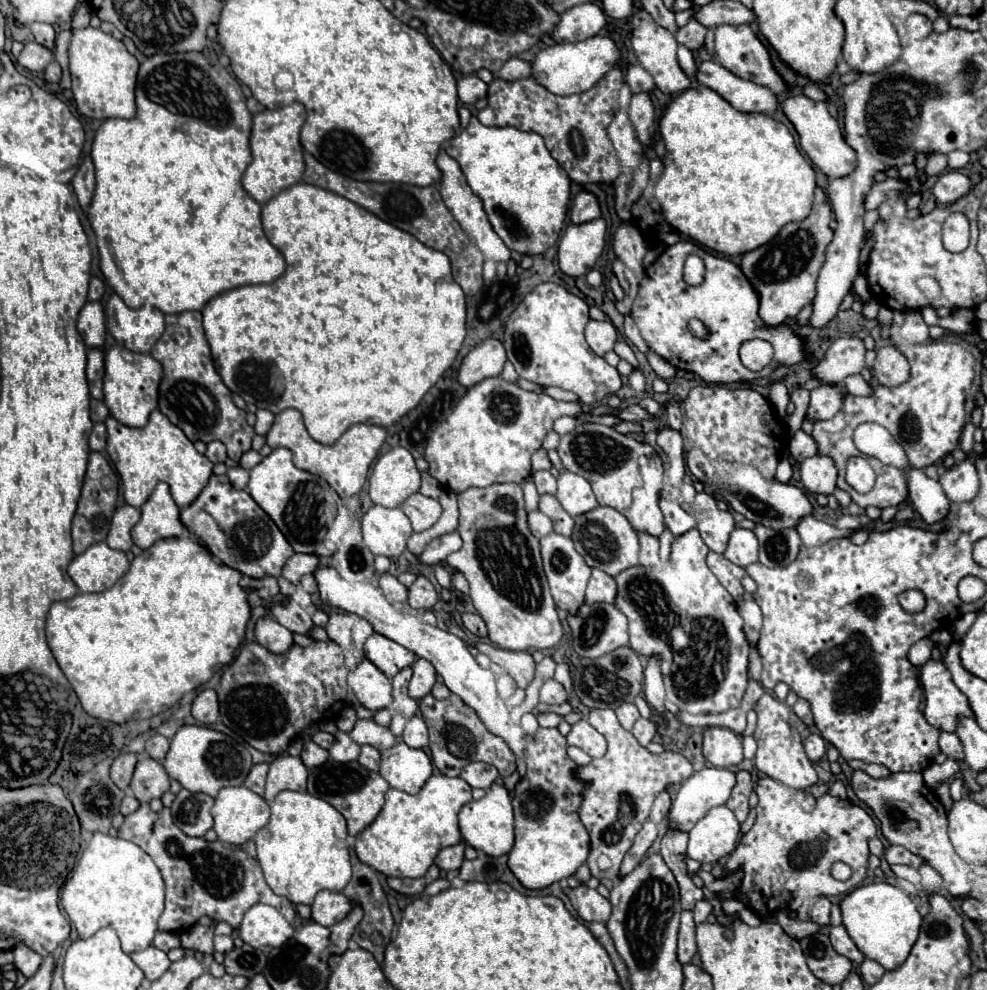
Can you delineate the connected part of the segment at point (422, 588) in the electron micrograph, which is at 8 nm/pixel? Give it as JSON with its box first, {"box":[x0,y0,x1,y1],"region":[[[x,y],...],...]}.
{"box":[408,575,438,611],"region":[[[418,575],[418,579],[408,589],[408,605],[424,611],[424,609],[432,609],[436,601],[438,601],[438,593],[434,585],[424,575]]]}

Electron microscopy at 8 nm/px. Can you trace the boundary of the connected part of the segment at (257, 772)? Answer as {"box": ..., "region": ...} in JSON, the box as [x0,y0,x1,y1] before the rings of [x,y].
{"box":[244,763,268,795],"region":[[[256,763],[256,765],[252,767],[252,771],[248,773],[248,777],[246,777],[244,785],[246,785],[250,791],[254,791],[254,793],[264,795],[266,775],[268,775],[268,763]]]}

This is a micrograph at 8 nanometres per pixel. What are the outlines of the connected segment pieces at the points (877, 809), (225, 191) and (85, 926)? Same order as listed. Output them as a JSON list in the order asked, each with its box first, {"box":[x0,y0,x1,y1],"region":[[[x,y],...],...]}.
[{"box":[852,771,970,897],"region":[[[854,771],[852,789],[872,809],[872,813],[880,821],[884,837],[890,843],[906,847],[910,853],[920,855],[928,865],[932,865],[944,877],[944,887],[952,897],[970,895],[970,865],[956,855],[948,837],[948,819],[944,807],[934,791],[924,783],[922,773],[892,773],[886,779],[872,779],[864,771]]]},{"box":[88,53,286,313],"region":[[[156,53],[140,65],[138,85],[136,85],[136,107],[138,107],[138,115],[134,119],[106,119],[95,132],[92,143],[96,186],[88,209],[88,219],[96,233],[96,243],[100,251],[100,269],[108,285],[132,309],[142,305],[152,305],[164,313],[184,313],[184,311],[200,311],[212,297],[228,289],[236,289],[250,283],[276,281],[286,271],[284,255],[264,235],[262,221],[260,221],[262,207],[244,191],[240,183],[242,173],[252,161],[250,143],[248,143],[250,129],[252,129],[252,115],[246,107],[246,97],[242,93],[238,79],[232,77],[230,71],[218,63],[216,55],[210,53],[174,53],[174,55]]]},{"box":[60,833,164,953],"region":[[[94,833],[80,861],[72,869],[72,877],[66,881],[62,889],[60,903],[68,913],[72,925],[78,929],[80,937],[92,937],[98,929],[110,925],[122,941],[122,951],[134,953],[150,947],[158,931],[158,919],[164,911],[164,879],[154,861],[150,859],[150,855],[146,855],[136,843],[130,843],[120,837],[110,837],[104,833]]]}]

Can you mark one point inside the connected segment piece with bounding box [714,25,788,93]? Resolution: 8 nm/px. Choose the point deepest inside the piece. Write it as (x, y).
(737, 48)

